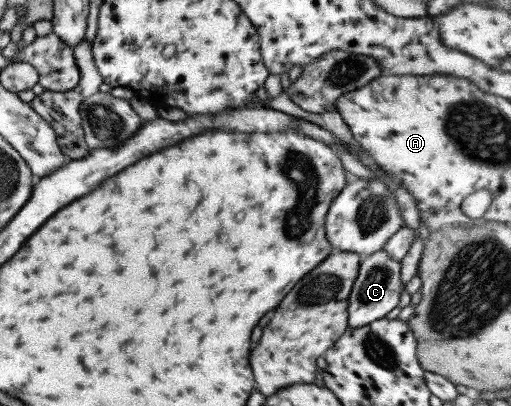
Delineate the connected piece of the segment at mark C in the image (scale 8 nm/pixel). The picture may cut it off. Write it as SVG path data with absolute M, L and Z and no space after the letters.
M382 248L369 254L359 263L358 275L353 281L347 305L347 326L359 328L383 318L389 310L399 304L399 295L402 294L404 285L399 278L401 264L391 260Z

